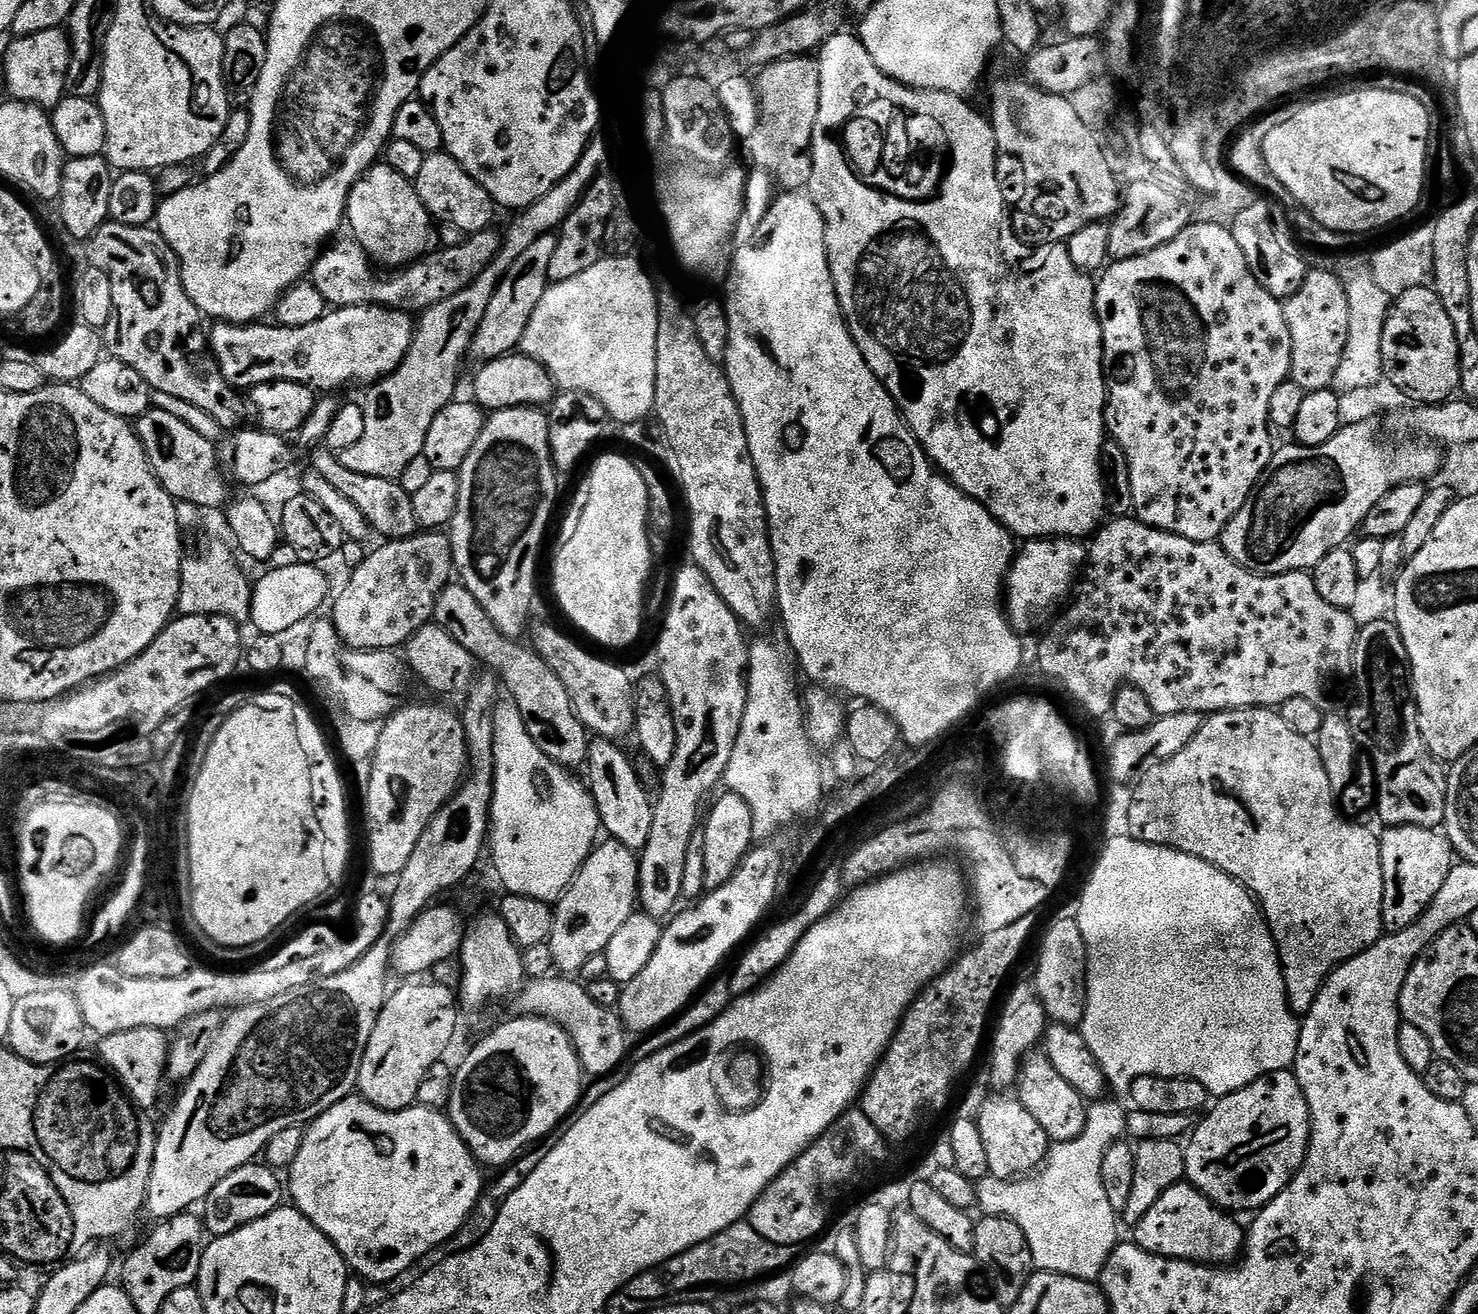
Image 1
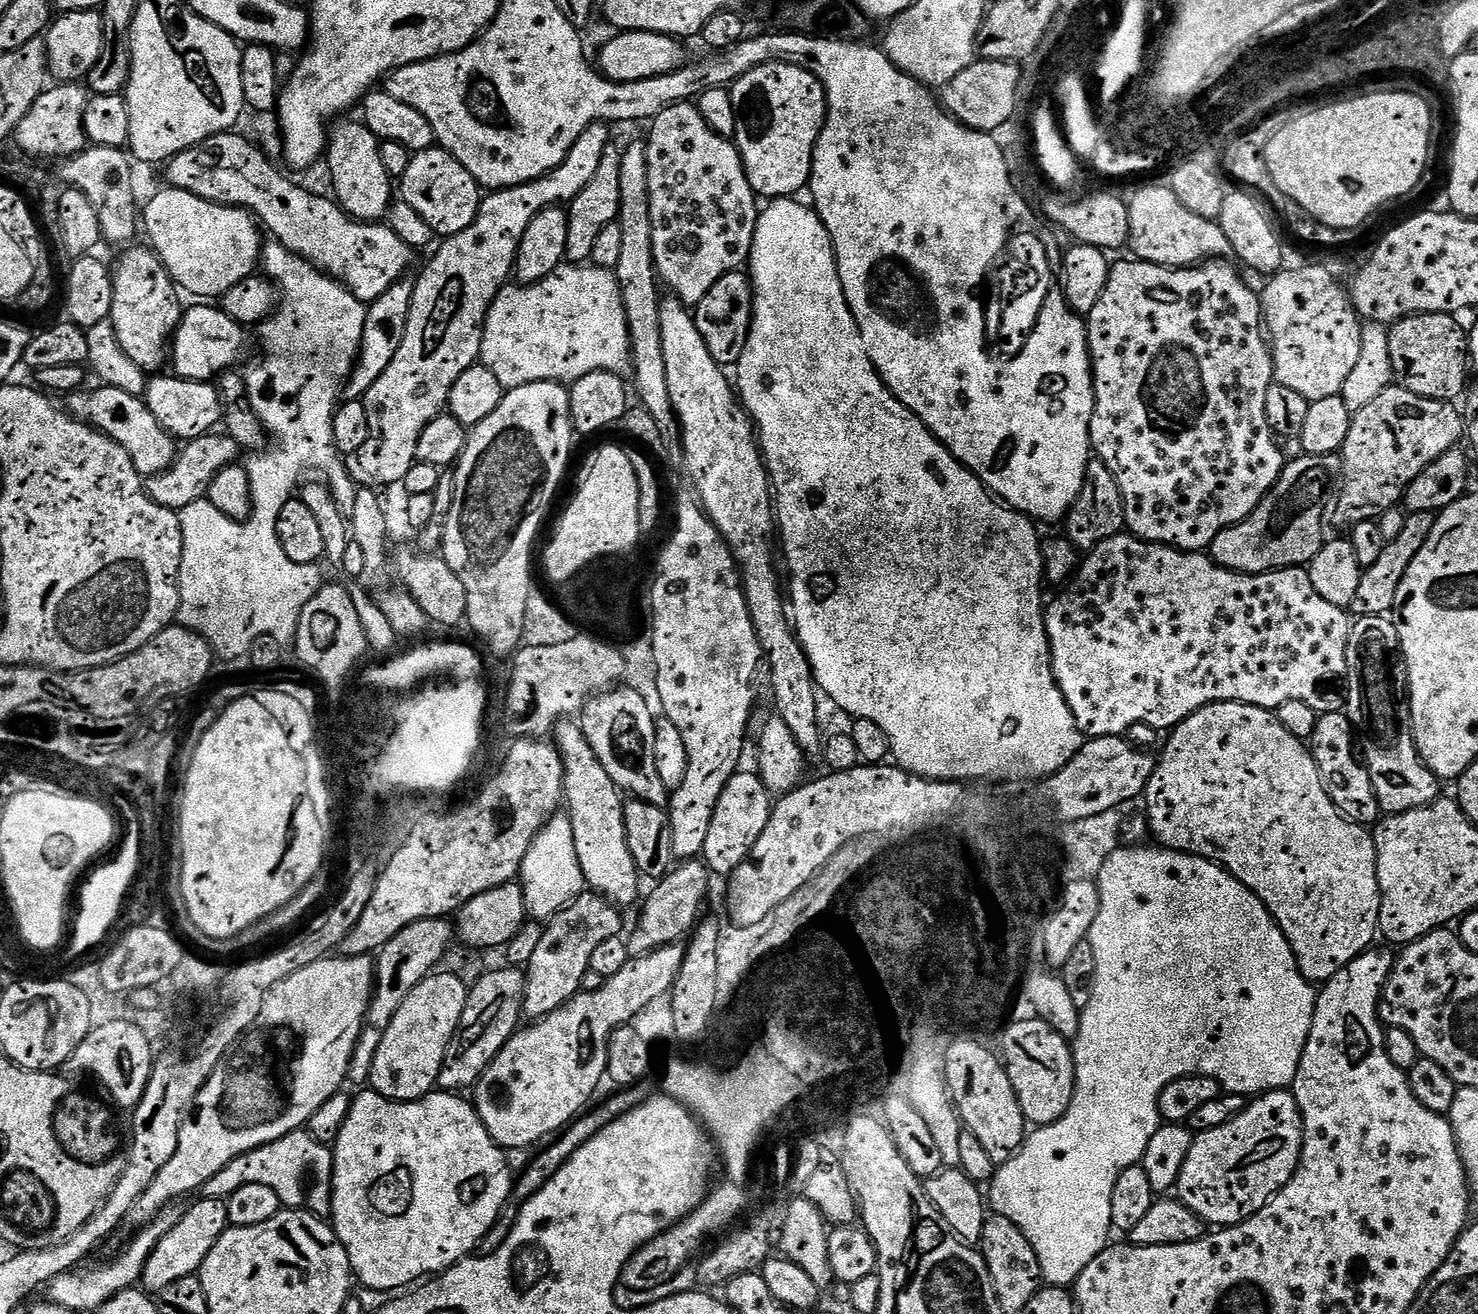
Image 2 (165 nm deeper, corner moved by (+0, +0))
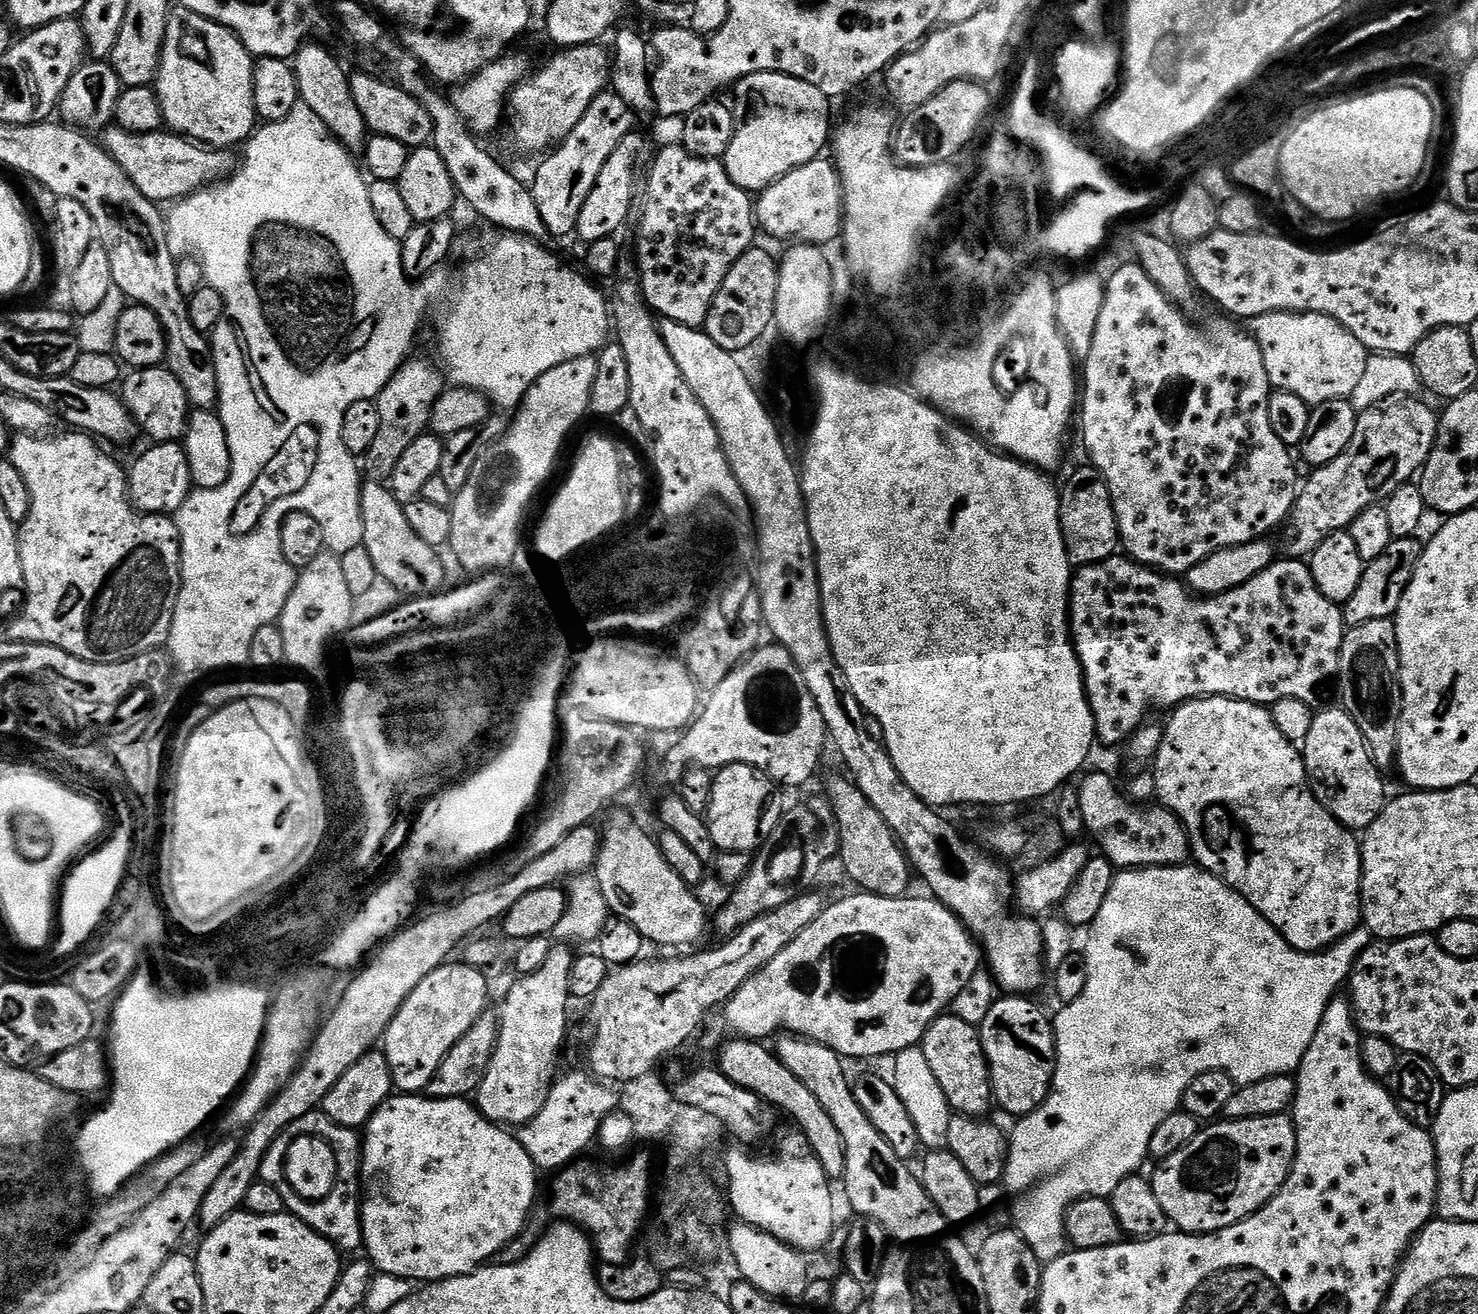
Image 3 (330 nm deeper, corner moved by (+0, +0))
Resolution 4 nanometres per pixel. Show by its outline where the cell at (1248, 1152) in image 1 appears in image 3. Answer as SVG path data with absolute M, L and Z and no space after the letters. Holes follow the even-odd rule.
M1287 1115L1253 1120L1224 1120L1201 1127L1198 1135L1186 1146L1182 1146L1178 1154L1170 1154L1170 1158L1155 1165L1156 1173L1151 1173L1150 1179L1154 1194L1158 1194L1158 1203L1179 1231L1189 1234L1220 1232L1254 1215L1276 1195L1292 1170L1294 1157L1296 1126Z

